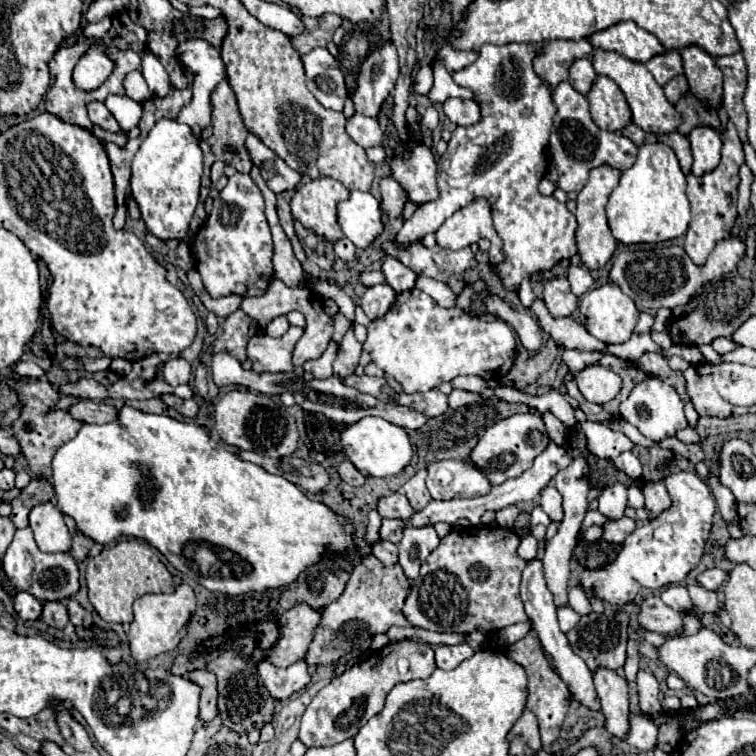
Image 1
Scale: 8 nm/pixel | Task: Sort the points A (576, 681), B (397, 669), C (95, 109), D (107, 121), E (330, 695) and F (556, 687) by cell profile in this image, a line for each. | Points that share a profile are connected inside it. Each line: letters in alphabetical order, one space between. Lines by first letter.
A
B E
C D
F

